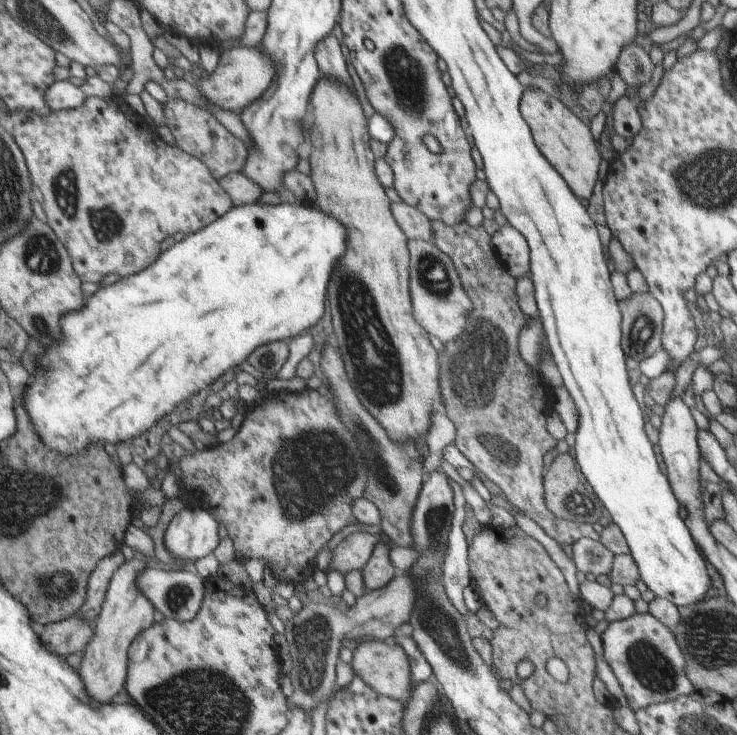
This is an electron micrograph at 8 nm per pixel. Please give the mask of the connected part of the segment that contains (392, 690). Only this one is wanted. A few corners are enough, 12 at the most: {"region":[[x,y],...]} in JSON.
{"region":[[393,640],[355,643],[349,664],[377,694],[410,698],[409,659]]}

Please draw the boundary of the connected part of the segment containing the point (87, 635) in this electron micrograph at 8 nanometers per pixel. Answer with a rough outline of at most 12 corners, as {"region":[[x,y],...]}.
{"region":[[76,614],[47,625],[39,638],[59,656],[83,652],[94,625]]}

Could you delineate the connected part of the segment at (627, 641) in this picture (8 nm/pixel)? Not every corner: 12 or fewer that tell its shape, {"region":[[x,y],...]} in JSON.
{"region":[[610,622],[602,656],[633,712],[693,690],[672,631]]}

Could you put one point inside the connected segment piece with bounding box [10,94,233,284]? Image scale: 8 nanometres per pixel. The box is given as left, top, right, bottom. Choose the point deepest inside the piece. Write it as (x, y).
(112, 188)

